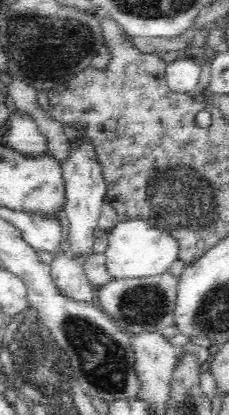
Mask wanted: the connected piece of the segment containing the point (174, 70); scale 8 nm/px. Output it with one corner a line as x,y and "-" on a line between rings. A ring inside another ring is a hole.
175,59
166,65
166,86
174,93
190,93
199,86
201,70
197,60

